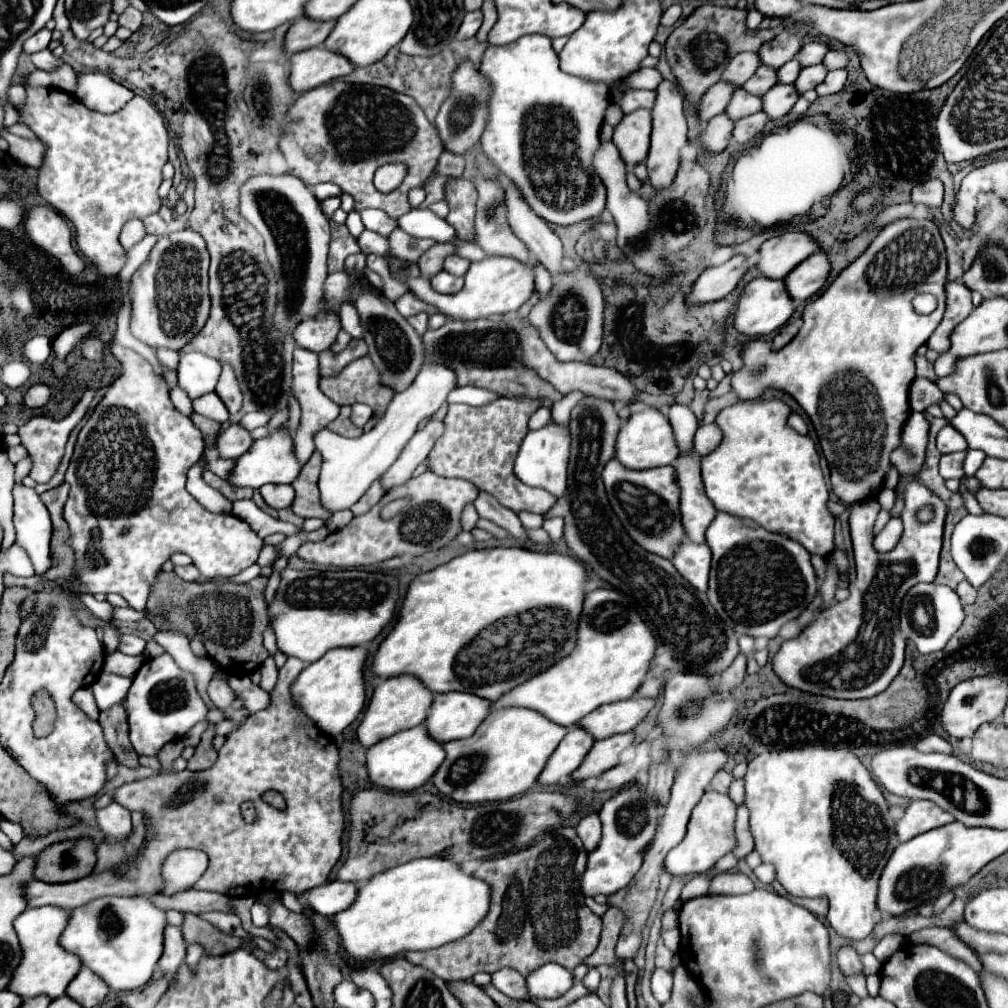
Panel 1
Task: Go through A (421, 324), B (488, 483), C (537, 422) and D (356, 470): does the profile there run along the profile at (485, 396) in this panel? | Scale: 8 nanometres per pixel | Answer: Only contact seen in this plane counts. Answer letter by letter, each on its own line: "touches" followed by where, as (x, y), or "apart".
A: apart
B: touches (473, 405)
C: apart
D: touches (449, 392)

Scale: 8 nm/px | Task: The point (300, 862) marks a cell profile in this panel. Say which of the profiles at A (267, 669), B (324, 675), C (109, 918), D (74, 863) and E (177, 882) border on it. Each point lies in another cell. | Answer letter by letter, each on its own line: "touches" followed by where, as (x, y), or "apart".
A: touches (275, 682)
B: touches (303, 710)
C: touches (109, 895)
D: touches (62, 882)
E: touches (161, 871)

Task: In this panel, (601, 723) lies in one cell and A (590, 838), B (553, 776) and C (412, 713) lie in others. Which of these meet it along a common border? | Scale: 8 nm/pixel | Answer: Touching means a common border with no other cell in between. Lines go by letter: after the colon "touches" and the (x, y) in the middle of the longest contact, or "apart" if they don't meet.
A: apart
B: touches (587, 731)
C: apart

